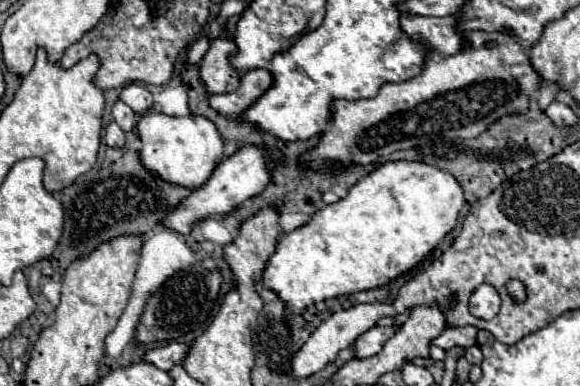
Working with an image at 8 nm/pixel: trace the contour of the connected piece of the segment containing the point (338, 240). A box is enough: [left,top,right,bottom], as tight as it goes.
[264,160,464,312]

